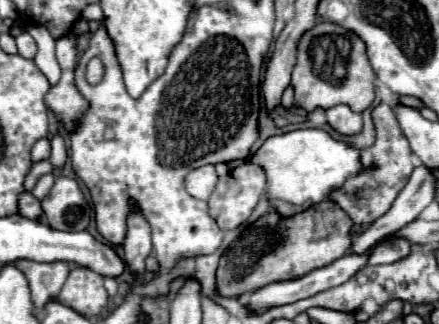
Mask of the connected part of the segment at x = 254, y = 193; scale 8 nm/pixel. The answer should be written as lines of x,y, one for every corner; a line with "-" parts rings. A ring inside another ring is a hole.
242,162
240,166
236,166
234,170
230,170
226,176
222,176
212,192
212,196
208,198
208,206
210,206
210,214
212,218
218,222
218,226
226,232
232,228
238,228
240,224
244,224
252,210
256,208
260,196
266,192
266,174
264,168
252,162

